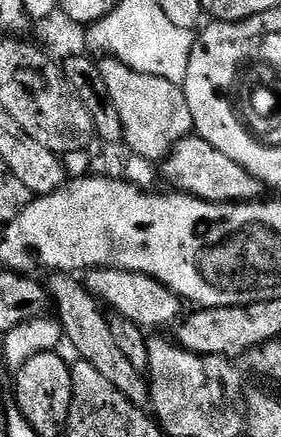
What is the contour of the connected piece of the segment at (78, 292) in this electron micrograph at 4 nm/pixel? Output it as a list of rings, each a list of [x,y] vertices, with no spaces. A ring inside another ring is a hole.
[[[51,272],[49,277],[50,295],[56,309],[58,305],[56,317],[62,322],[62,335],[68,345],[70,341],[71,347],[78,352],[77,356],[92,363],[92,367],[96,367],[96,371],[100,371],[100,375],[104,375],[108,383],[116,386],[137,409],[149,410],[151,408],[149,380],[144,376],[143,370],[132,367],[131,361],[116,343],[116,338],[112,335],[110,317],[101,313],[103,310],[100,308],[98,298],[90,294],[89,289],[80,283],[77,276]]]

